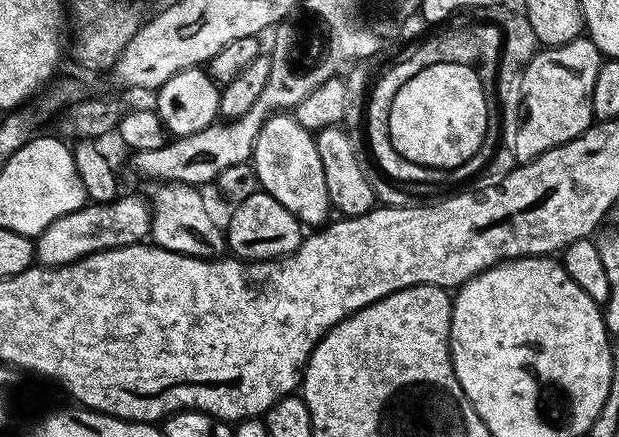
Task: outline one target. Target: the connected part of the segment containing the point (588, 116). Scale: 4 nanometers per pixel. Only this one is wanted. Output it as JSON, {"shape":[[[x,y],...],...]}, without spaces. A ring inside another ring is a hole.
{"shape":[[[582,36],[571,40],[562,46],[546,46],[538,49],[537,55],[527,64],[521,81],[520,109],[525,109],[521,114],[521,123],[513,134],[511,145],[513,155],[518,163],[524,164],[538,158],[543,152],[547,152],[556,146],[567,144],[575,140],[588,126],[593,125],[593,89],[595,80],[599,76],[599,68],[603,61],[601,49],[594,44],[588,36]]]}

